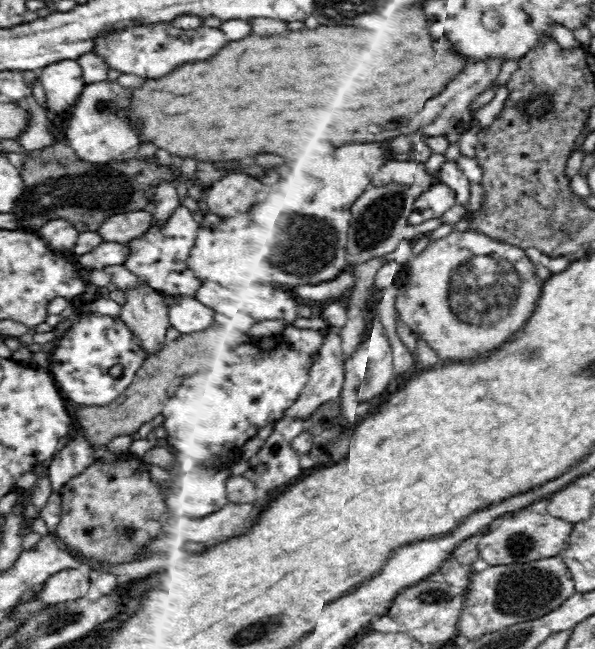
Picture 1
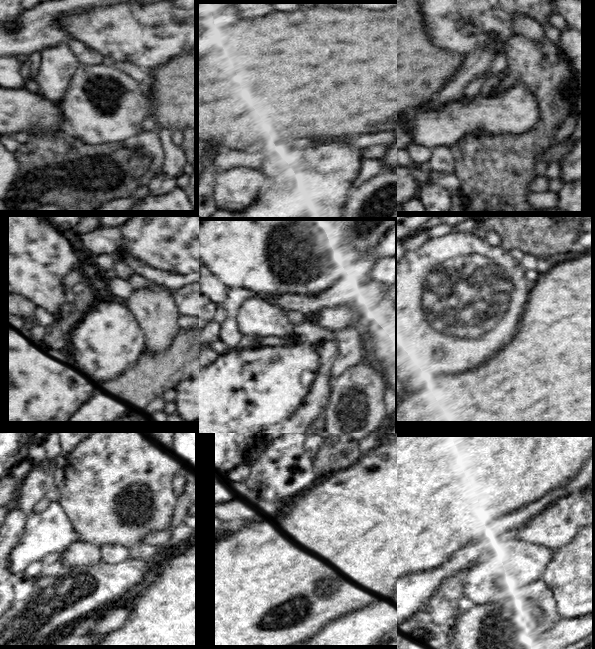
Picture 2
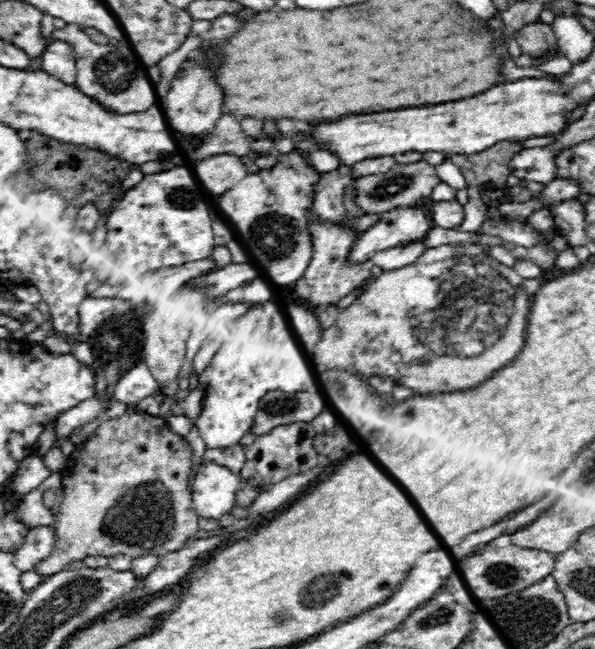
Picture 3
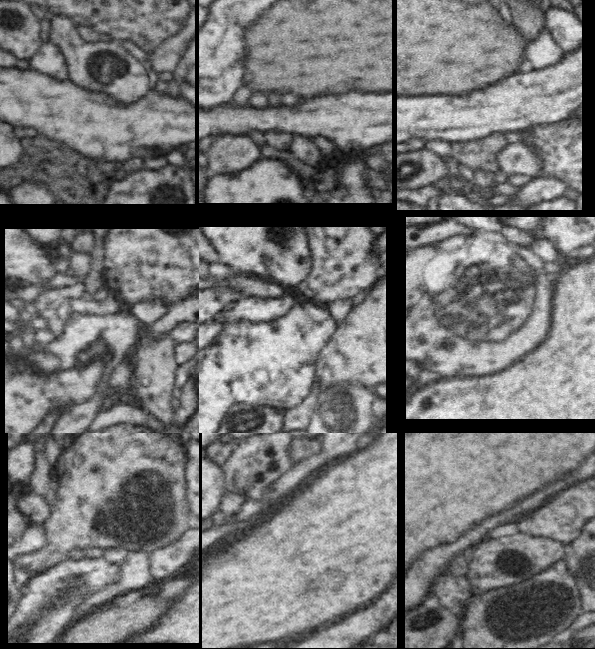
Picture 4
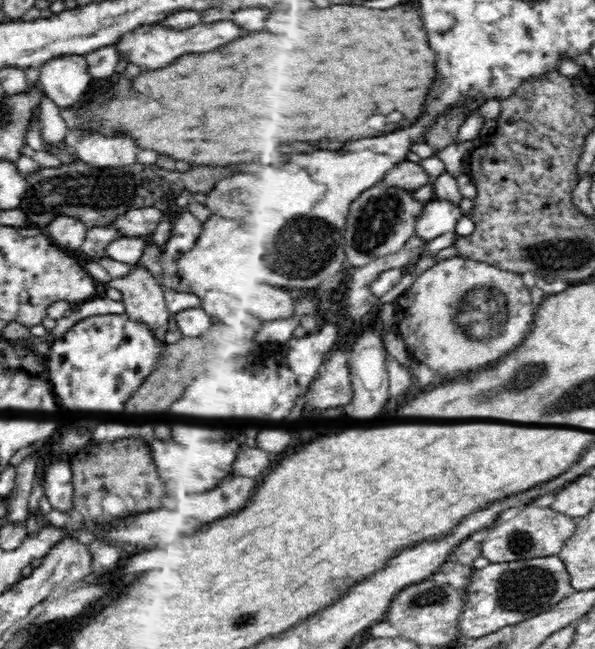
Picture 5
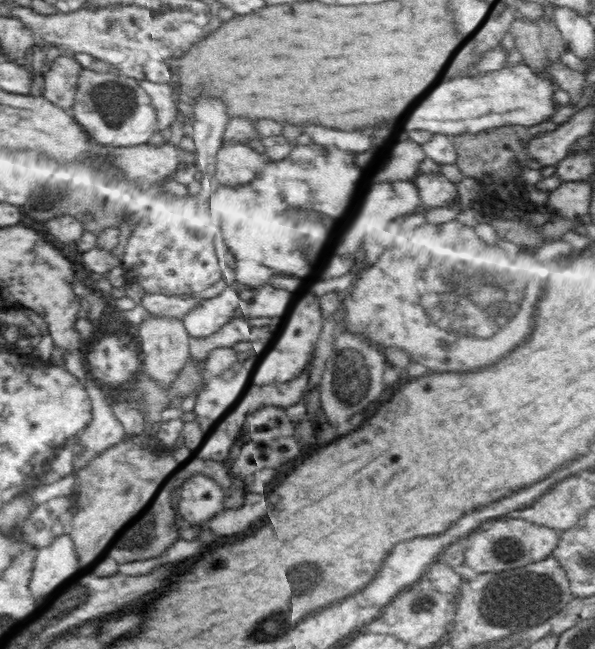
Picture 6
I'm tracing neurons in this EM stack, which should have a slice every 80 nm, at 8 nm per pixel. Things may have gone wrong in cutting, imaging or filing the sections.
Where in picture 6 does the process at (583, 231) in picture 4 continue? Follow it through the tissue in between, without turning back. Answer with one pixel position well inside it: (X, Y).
(572, 199)

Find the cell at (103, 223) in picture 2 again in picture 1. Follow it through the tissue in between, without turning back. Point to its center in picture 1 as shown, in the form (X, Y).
(122, 227)

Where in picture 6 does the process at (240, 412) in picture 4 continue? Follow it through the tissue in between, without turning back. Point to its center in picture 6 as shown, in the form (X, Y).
(253, 397)

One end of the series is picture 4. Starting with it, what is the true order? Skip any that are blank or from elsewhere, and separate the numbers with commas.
4, 3, 6, 2, 1, 5

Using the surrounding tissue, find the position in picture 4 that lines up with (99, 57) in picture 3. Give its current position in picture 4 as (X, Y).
(90, 56)

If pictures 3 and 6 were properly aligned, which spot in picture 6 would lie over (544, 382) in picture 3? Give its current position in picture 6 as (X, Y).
(555, 368)

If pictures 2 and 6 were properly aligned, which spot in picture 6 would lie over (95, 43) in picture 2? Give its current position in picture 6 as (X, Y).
(105, 53)

